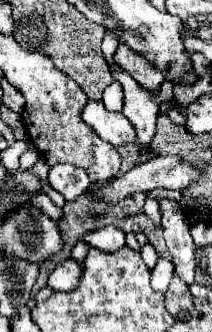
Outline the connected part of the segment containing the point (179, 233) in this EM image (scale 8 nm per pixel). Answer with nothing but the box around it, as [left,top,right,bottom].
[160,201,196,283]

